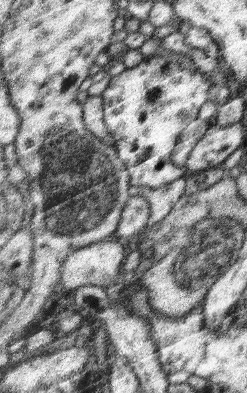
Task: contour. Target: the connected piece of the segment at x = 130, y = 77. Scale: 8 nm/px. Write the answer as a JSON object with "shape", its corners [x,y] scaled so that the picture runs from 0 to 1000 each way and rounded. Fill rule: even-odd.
{"shape":[[[656,142],[591,148],[559,168],[510,178],[486,193],[449,204],[437,224],[417,234],[429,252],[425,298],[433,328],[470,356],[466,377],[494,410],[510,415],[510,433],[530,448],[543,481],[563,473],[599,478],[656,478],[704,458],[729,458],[765,440],[761,427],[737,427],[709,415],[713,377],[733,361],[733,349],[761,321],[802,303],[826,265],[850,257],[850,229],[870,219],[818,178],[753,178],[729,158],[704,158]]]}

